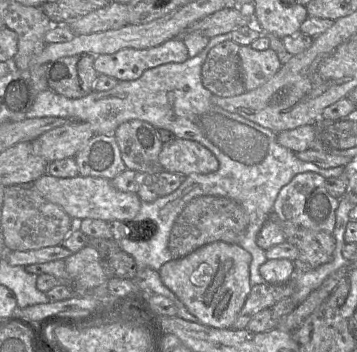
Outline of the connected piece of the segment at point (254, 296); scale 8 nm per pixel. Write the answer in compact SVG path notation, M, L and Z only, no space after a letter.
M291 278L284 283L264 283L253 285L243 307L235 319L232 329L246 329L251 318L263 309L270 309L283 298L292 296L294 280Z

